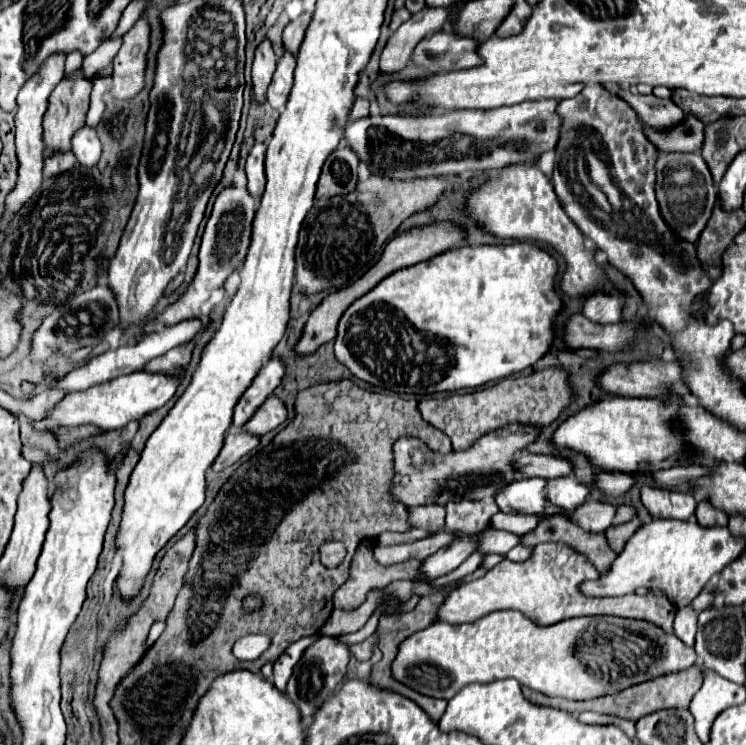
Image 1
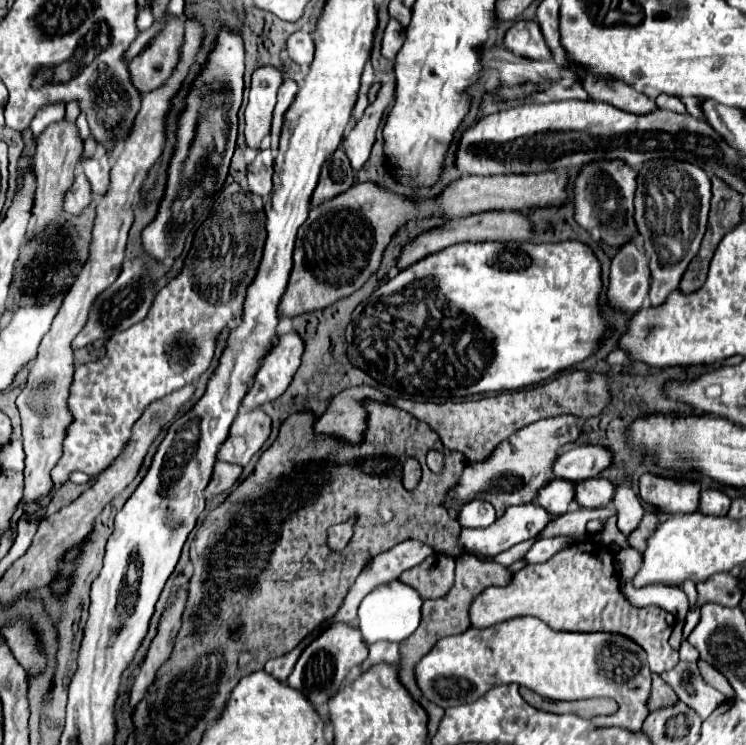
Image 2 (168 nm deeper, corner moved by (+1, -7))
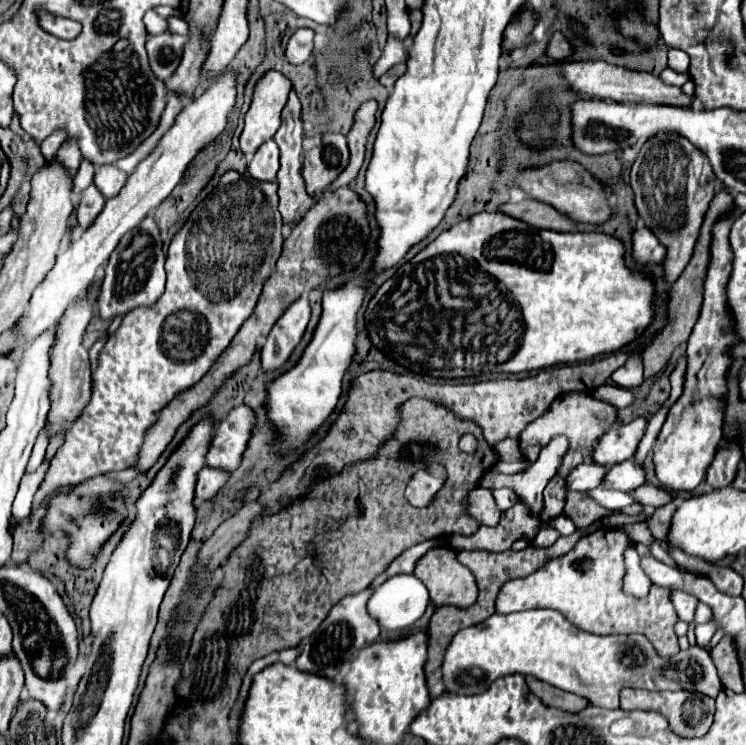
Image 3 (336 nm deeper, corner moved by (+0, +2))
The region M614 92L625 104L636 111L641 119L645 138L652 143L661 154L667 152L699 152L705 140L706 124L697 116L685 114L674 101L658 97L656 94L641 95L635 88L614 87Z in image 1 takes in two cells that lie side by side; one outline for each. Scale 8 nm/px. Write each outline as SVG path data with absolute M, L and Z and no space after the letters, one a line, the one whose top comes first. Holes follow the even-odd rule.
M614 87L614 92L625 104L636 111L641 122L652 128L668 128L684 120L685 113L674 101L656 94L641 95L635 88Z
M685 114L684 120L668 128L652 128L643 122L642 125L645 138L661 154L702 150L706 124L697 119L697 116Z

